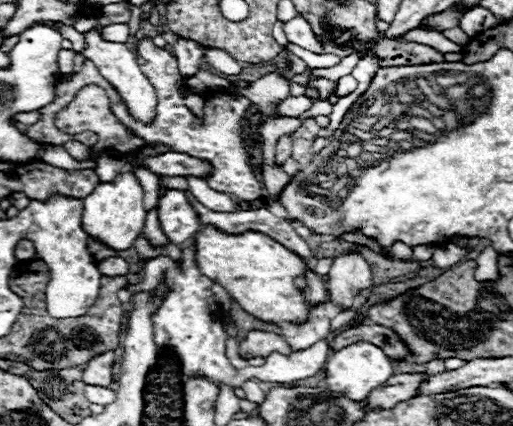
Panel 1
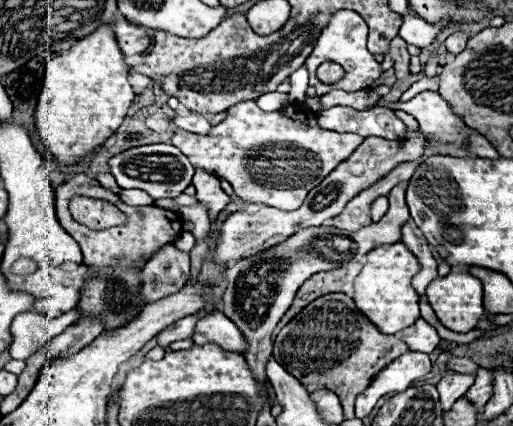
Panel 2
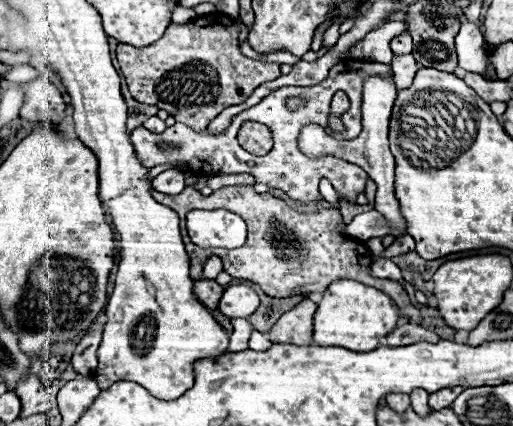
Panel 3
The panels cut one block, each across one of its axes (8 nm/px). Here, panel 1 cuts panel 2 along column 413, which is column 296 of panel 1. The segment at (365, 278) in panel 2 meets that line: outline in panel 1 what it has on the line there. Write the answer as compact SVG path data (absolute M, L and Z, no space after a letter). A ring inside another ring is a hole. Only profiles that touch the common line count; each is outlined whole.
M212 226L202 228L196 236L196 260L198 268L204 276L210 280L222 284L224 290L252 316L280 324L302 324L308 318L308 312L312 306L330 302L330 292L322 282L322 276L312 272L308 264L294 254L292 250L286 250L286 246L278 244L266 234L260 232L244 232L244 234L224 234ZM296 276L306 278L306 290L298 290L294 280Z

